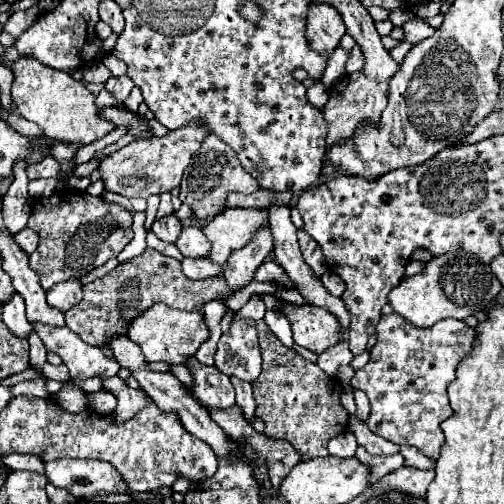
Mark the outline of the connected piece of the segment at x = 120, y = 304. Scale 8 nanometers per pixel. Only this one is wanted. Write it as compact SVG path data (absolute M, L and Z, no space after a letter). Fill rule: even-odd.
M146 249L142 255L132 257L130 261L120 263L116 269L112 269L102 279L96 279L88 285L84 285L84 297L78 305L66 311L66 325L82 337L82 341L90 345L104 345L108 343L110 335L126 335L124 327L142 311L146 311L150 305L162 301L172 307L180 307L182 311L194 311L200 305L218 299L220 295L230 295L232 289L228 289L224 277L210 277L210 279L188 279L182 269L180 261L166 257L154 249Z

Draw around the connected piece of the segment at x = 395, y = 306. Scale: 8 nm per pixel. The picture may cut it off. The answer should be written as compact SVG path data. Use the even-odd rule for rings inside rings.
M446 253L426 263L422 273L404 277L400 285L388 295L388 305L400 317L424 329L448 317L466 319L476 311L488 309L496 295L502 291L502 283L490 271L490 265L478 261L468 253Z

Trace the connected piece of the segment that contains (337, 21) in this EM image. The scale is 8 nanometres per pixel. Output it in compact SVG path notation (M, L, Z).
M326 3L310 5L306 39L308 45L318 53L332 53L340 45L340 37L346 33L344 21L336 9Z

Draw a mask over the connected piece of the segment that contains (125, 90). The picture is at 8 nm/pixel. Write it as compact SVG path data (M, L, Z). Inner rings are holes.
M128 75L110 77L110 79L106 81L106 91L108 91L116 101L124 101L124 99L130 95L132 87L134 87L134 83L130 81Z

